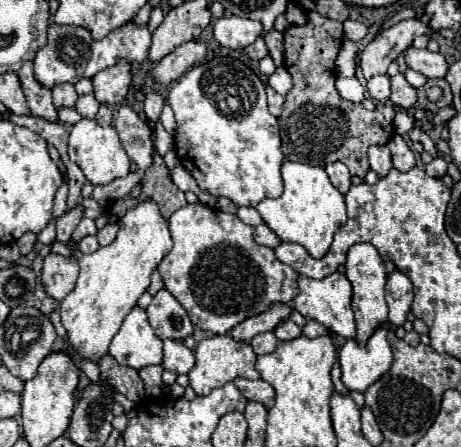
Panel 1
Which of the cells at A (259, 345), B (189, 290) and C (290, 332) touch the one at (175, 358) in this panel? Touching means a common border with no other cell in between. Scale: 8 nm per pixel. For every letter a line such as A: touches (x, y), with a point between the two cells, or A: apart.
A: apart
B: apart
C: apart

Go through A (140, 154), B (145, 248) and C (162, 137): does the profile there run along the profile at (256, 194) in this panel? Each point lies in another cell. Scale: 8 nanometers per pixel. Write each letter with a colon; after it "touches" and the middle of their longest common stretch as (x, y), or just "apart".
A: apart
B: apart
C: touches (174, 142)

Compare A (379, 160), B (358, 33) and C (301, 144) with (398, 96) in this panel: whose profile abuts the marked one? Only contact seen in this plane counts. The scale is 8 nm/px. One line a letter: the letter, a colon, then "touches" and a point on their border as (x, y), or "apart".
A: apart
B: apart
C: touches (392, 104)

